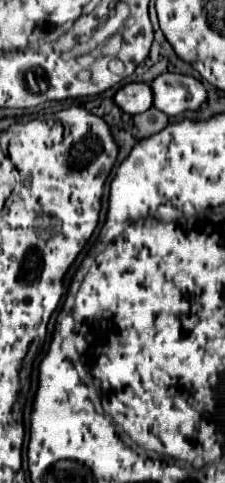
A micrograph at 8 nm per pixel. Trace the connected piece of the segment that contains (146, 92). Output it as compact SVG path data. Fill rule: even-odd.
M131 82L117 92L115 102L127 114L141 114L153 106L153 90L145 82Z

